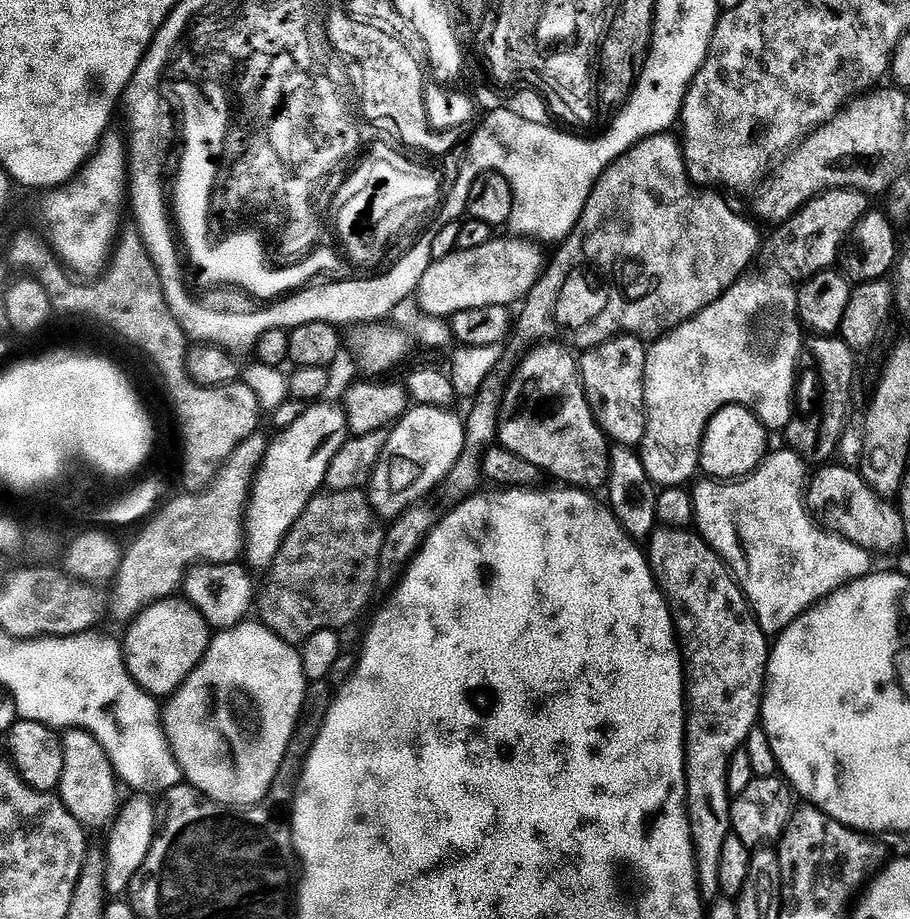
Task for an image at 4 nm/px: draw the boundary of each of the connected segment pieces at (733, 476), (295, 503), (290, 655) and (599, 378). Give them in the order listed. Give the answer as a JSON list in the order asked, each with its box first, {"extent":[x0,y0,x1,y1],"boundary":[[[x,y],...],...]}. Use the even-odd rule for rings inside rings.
[{"extent":[699,404,769,482],"boundary":[[[731,404],[714,414],[704,432],[699,471],[717,482],[735,482],[745,476],[751,476],[769,451],[767,435],[769,436],[769,433],[753,412],[740,407],[739,404]]]},{"extent":[246,402,350,569],"boundary":[[[316,402],[308,408],[277,440],[273,439],[264,456],[264,463],[252,488],[248,512],[248,533],[246,536],[246,560],[253,569],[267,569],[284,541],[284,535],[294,526],[308,505],[325,487],[327,472],[335,456],[350,439],[348,415],[343,403],[324,404]]]},{"extent":[162,622,306,809],"boundary":[[[241,622],[234,628],[217,631],[211,637],[200,666],[167,697],[162,708],[164,735],[179,763],[183,779],[229,809],[248,808],[267,797],[284,755],[288,753],[290,738],[300,723],[306,691],[301,653],[281,636],[274,635],[265,624],[248,623]]]},{"extent":[578,334,648,446],"boundary":[[[631,334],[617,336],[585,351],[578,360],[582,391],[596,423],[609,441],[620,446],[636,446],[644,438],[644,371],[648,348],[645,341]]]}]

